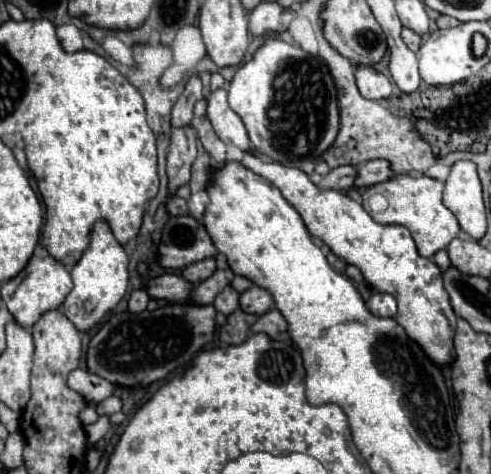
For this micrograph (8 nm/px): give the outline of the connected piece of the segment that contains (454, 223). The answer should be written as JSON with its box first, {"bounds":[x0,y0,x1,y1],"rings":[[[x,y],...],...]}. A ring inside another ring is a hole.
{"bounds":[364,175,460,257],"rings":[[[402,175],[398,179],[388,179],[384,183],[368,187],[366,193],[364,193],[364,209],[372,215],[372,219],[376,223],[406,227],[412,233],[412,239],[416,241],[418,253],[422,257],[432,257],[436,251],[446,249],[448,243],[460,233],[458,219],[442,203],[442,191],[444,191],[444,183],[442,181],[436,181],[436,179],[430,179],[430,177],[408,177],[408,175]],[[376,193],[380,193],[380,195],[384,195],[388,199],[388,207],[382,213],[374,213],[368,207],[368,199],[372,195],[376,195]]]}

